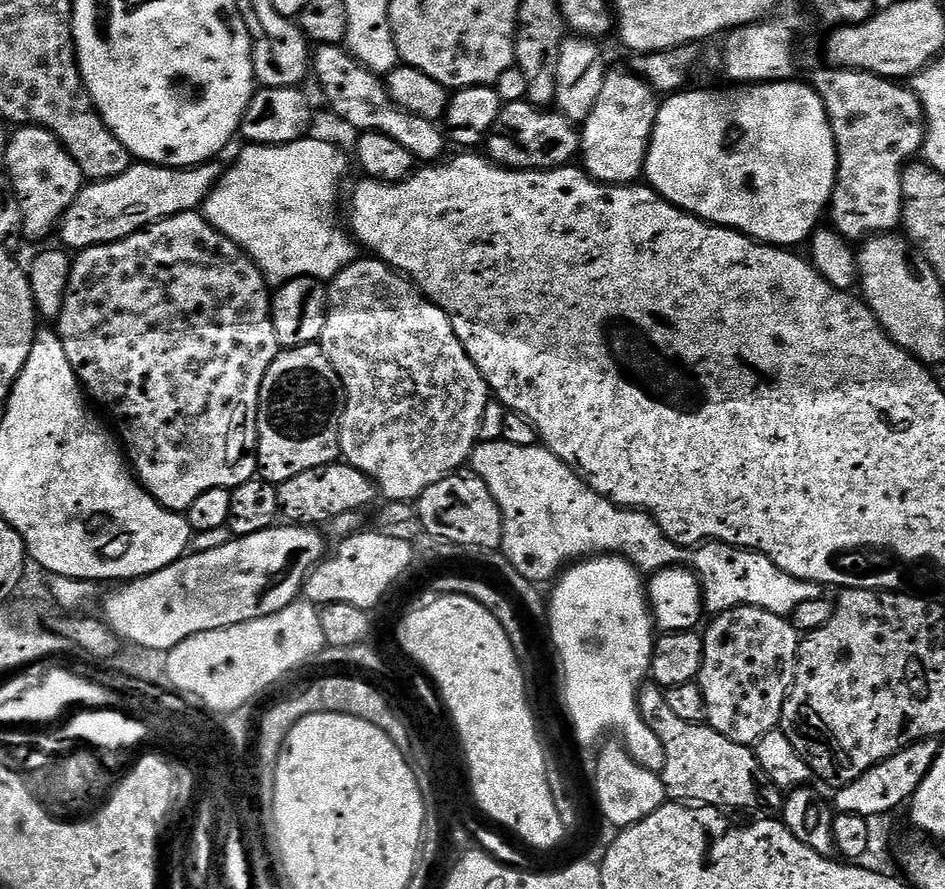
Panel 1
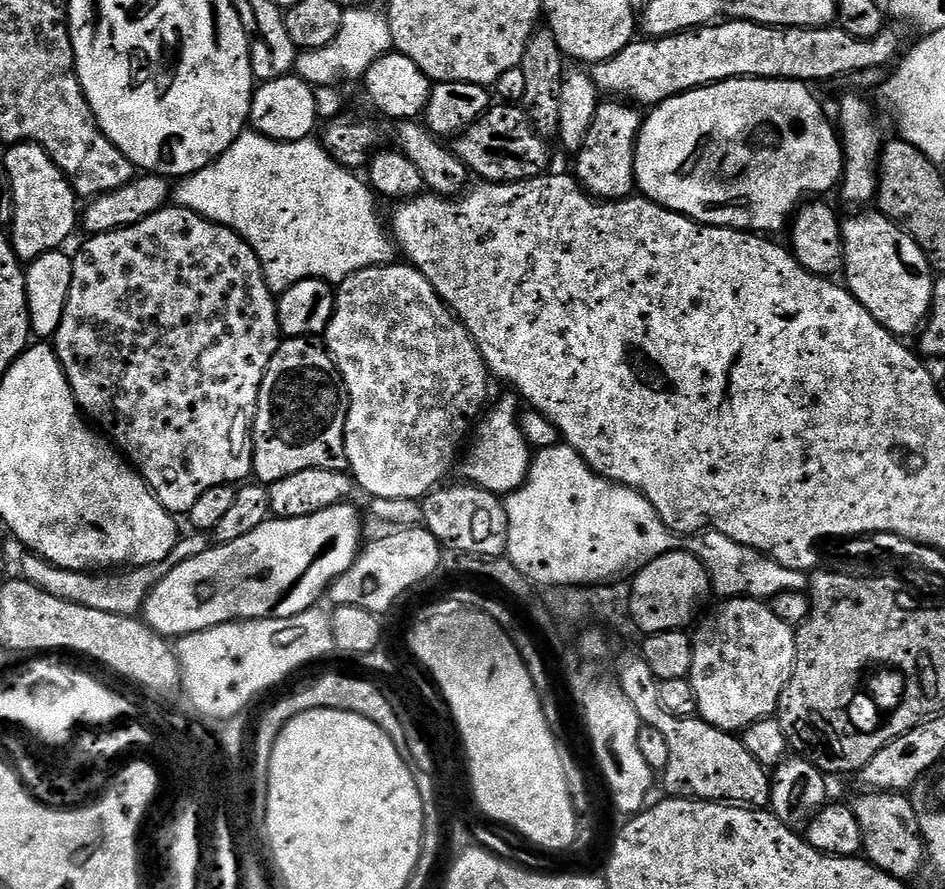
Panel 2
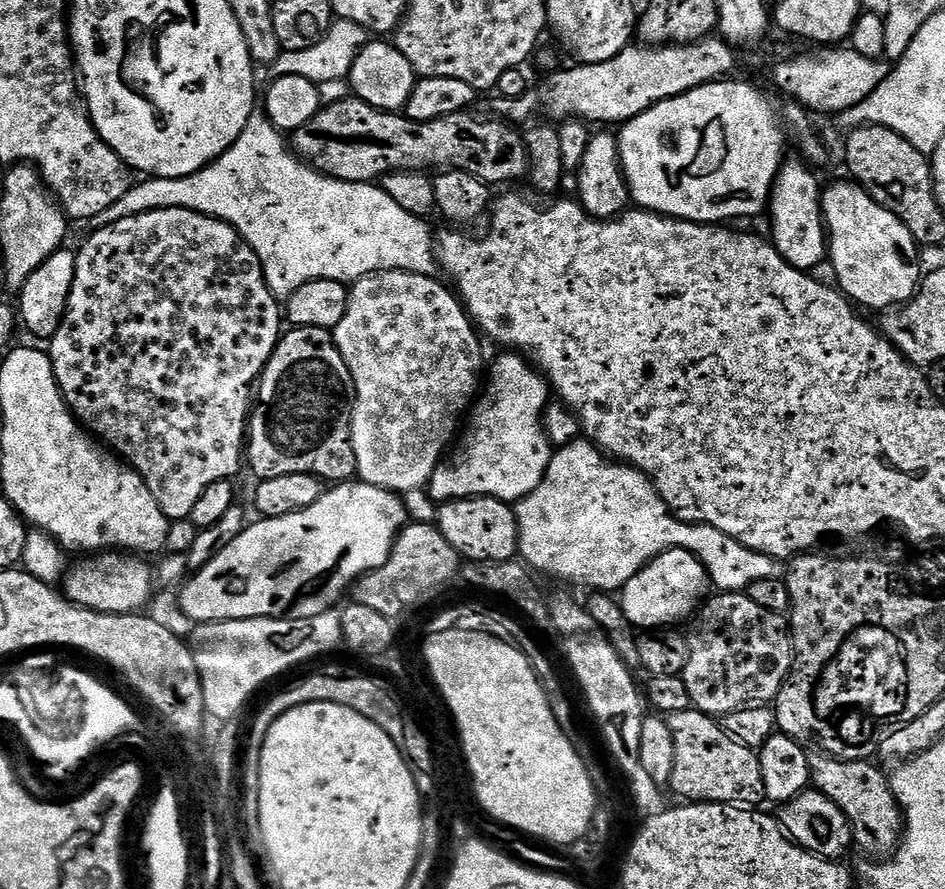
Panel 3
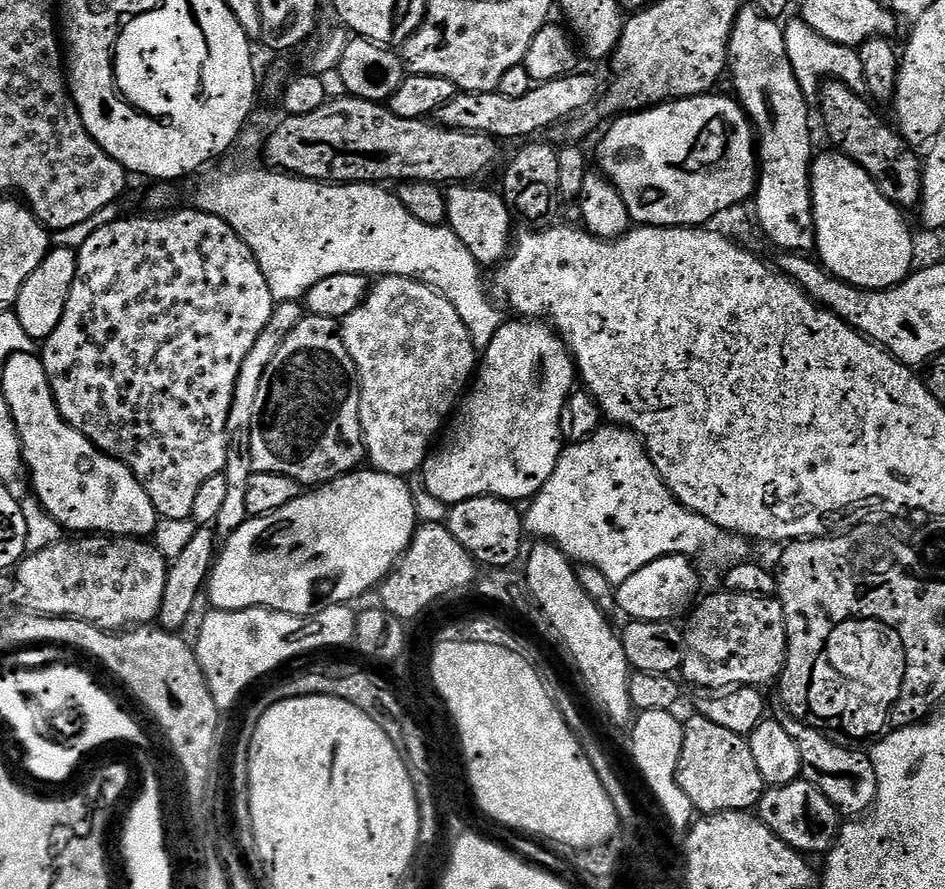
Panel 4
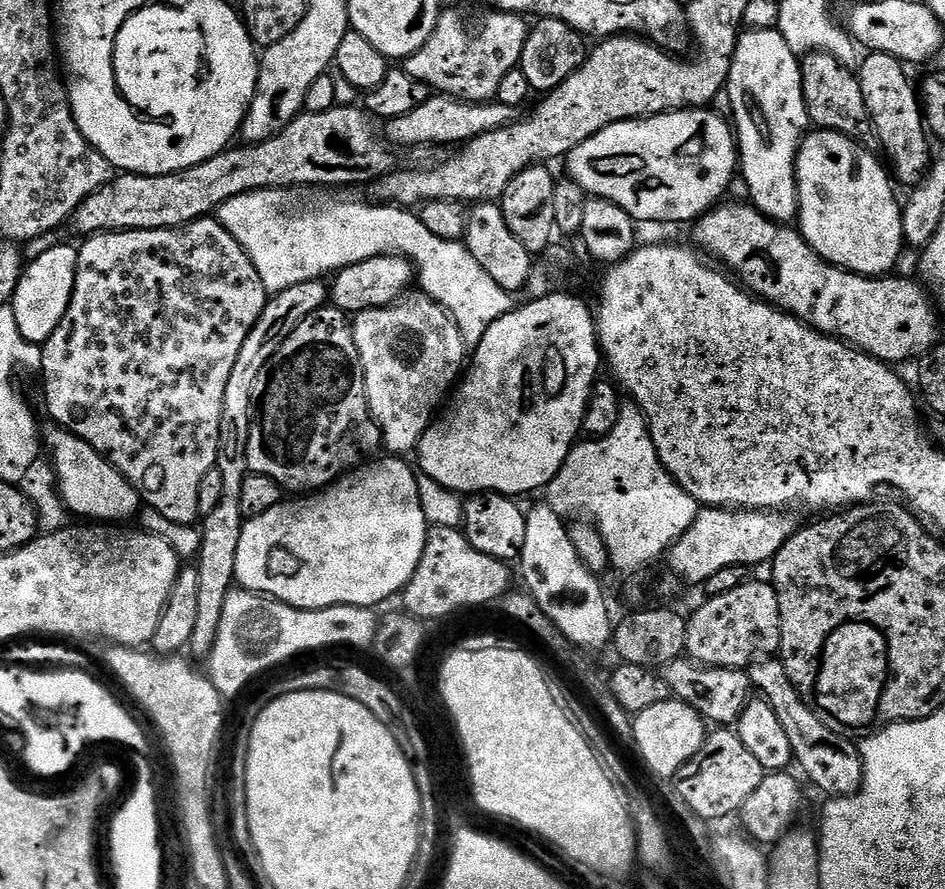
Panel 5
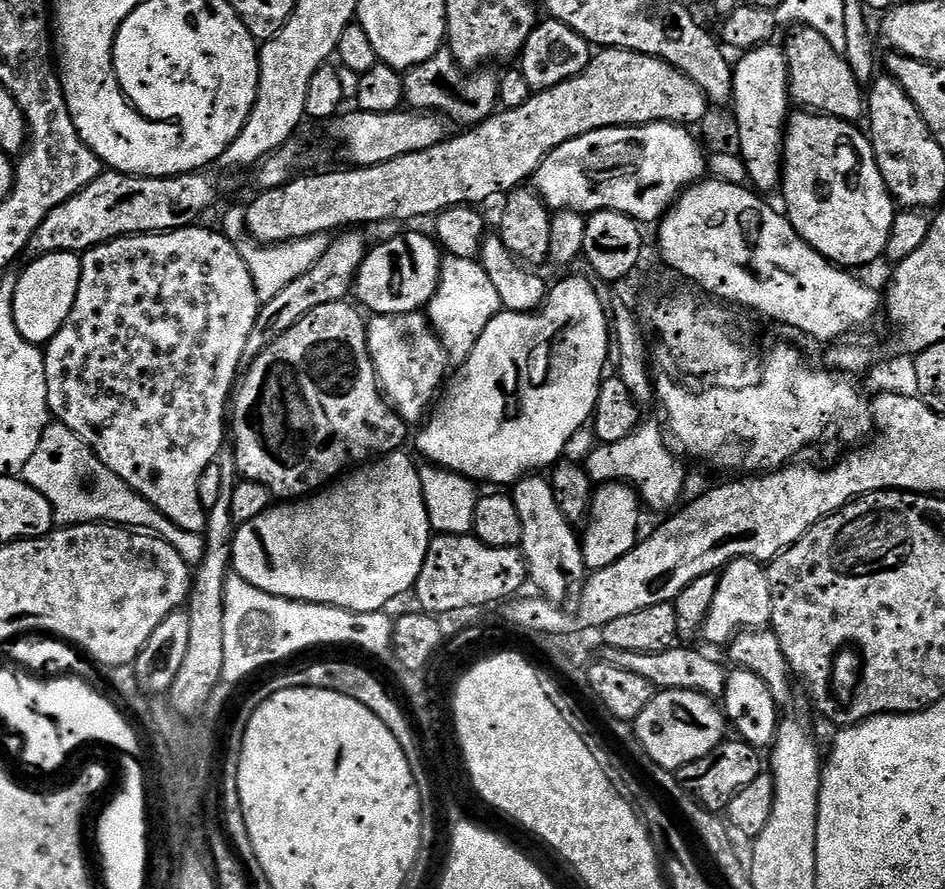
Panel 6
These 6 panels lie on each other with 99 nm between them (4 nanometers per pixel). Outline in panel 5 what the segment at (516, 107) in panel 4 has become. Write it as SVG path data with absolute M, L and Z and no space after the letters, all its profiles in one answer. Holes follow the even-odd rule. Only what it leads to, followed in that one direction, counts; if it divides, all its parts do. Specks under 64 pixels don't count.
M434 94L430 98L428 101L425 99L417 103L416 108L410 114L387 121L386 140L389 145L397 149L420 148L423 144L463 146L482 134L490 134L499 128L507 128L518 116L517 109L499 102L472 104L468 100L458 99L457 96L443 94Z

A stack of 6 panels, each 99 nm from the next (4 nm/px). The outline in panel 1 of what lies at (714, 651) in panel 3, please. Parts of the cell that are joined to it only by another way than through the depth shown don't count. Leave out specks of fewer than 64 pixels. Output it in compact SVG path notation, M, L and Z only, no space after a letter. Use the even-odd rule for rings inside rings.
M754 606L731 608L711 617L712 625L703 629L704 653L698 683L704 699L704 720L730 742L755 746L762 734L780 726L780 715L796 680L796 659L802 639L791 619Z

